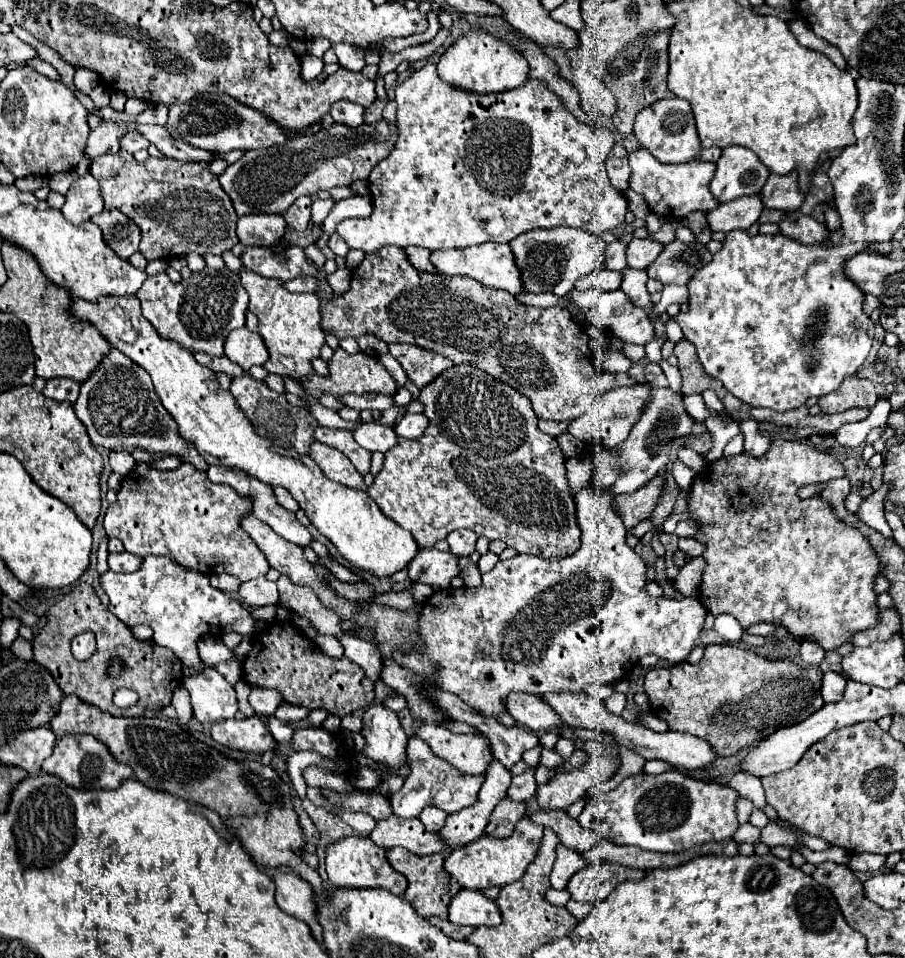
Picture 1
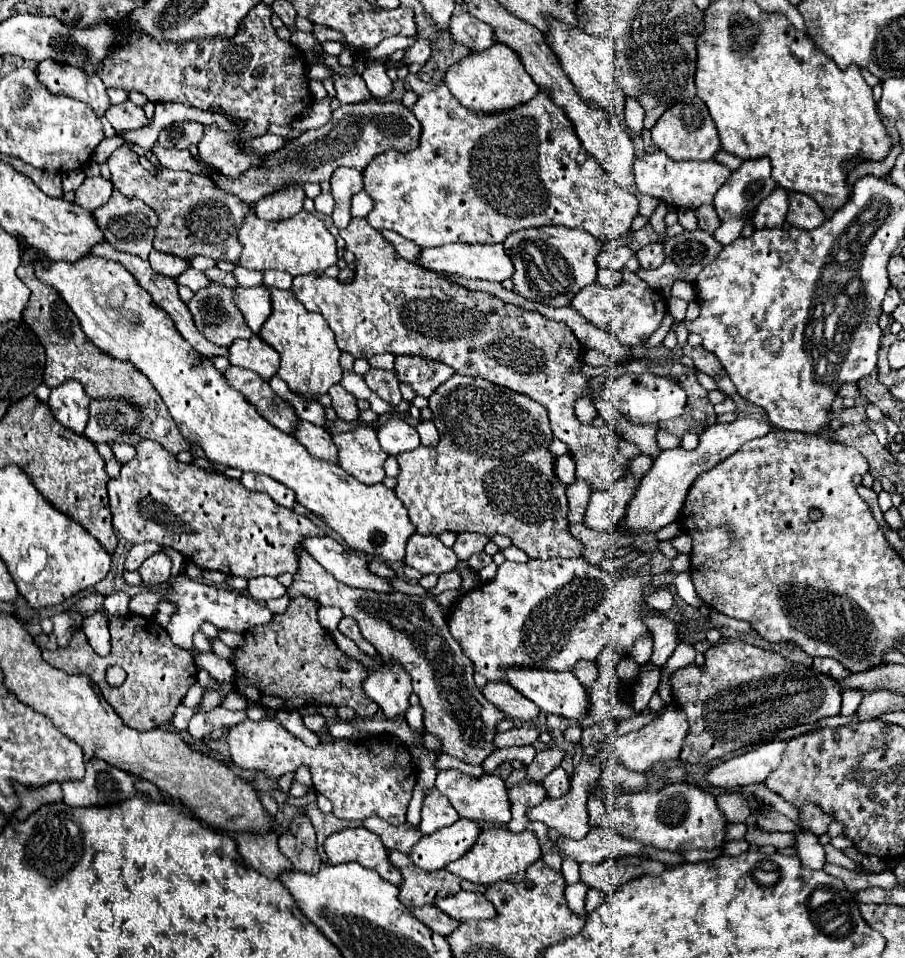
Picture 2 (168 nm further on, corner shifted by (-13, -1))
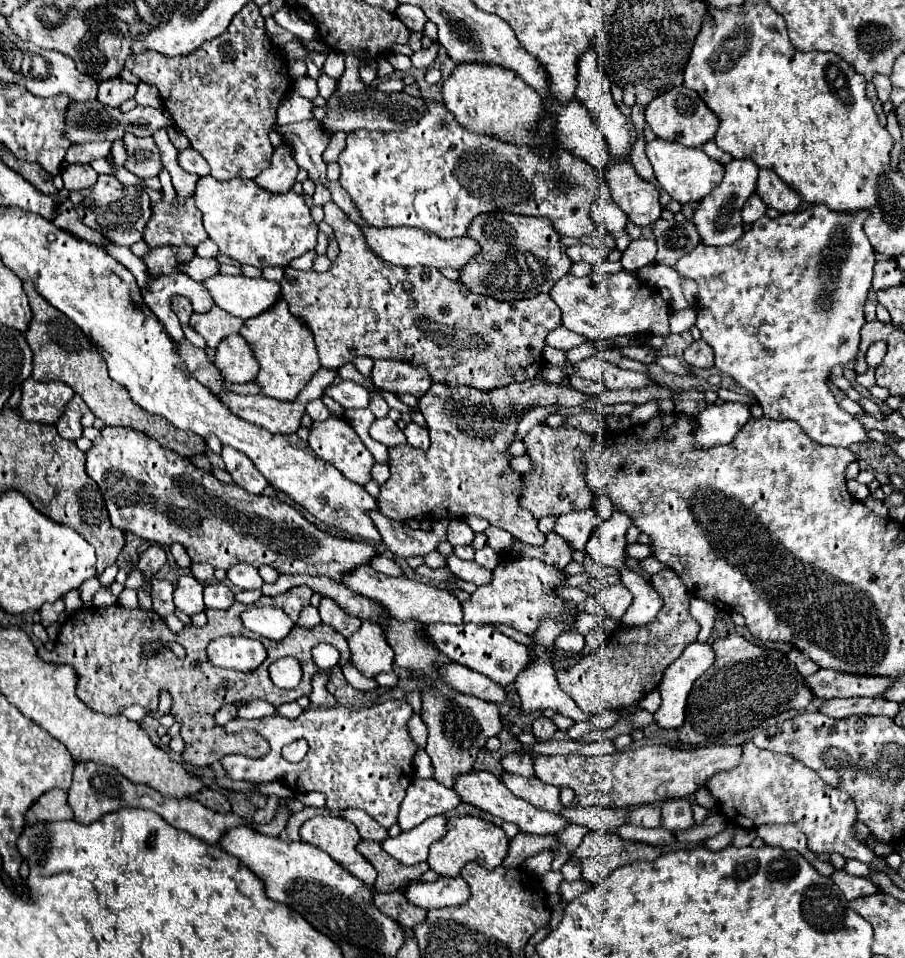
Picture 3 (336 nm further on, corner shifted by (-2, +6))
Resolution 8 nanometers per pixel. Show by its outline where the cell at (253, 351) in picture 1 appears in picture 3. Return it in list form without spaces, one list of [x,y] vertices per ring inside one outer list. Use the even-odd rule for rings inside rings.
[[[230,335],[216,349],[216,367],[232,383],[248,383],[256,377],[258,365],[248,343],[240,335]]]

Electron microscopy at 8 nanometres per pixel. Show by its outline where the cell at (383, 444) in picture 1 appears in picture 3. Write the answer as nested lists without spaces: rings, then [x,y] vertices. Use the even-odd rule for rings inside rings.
[[[384,417],[384,419],[376,419],[370,427],[370,437],[386,447],[394,447],[394,445],[402,445],[406,443],[406,435],[404,431],[390,419],[390,417]]]

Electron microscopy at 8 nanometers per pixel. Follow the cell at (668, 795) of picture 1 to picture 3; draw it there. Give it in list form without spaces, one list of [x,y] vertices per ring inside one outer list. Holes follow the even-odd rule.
[[[686,799],[662,801],[662,823],[664,823],[664,829],[668,831],[692,827],[694,825],[692,805]]]

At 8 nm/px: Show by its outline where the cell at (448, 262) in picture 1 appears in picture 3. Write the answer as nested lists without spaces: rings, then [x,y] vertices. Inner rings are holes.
[[[360,227],[368,247],[374,251],[376,257],[386,261],[388,265],[402,265],[402,267],[452,267],[460,269],[464,267],[478,251],[480,245],[470,237],[456,237],[456,239],[440,239],[438,235],[432,235],[428,231],[420,231],[418,227]]]

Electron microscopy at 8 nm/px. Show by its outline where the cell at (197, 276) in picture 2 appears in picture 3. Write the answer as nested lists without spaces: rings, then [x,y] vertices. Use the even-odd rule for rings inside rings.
[[[214,275],[204,281],[204,287],[210,291],[220,309],[242,319],[264,313],[278,303],[282,295],[280,283],[268,279],[248,279],[244,275]]]

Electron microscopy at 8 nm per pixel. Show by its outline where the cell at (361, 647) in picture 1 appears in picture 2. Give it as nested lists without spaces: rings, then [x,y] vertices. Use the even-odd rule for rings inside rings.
[[[343,618],[343,620],[339,622],[339,630],[341,630],[349,640],[353,640],[363,652],[367,652],[371,658],[377,658],[377,650],[375,650],[375,646],[363,638],[363,634],[359,632],[359,626],[357,626],[355,620],[351,620],[351,618]]]

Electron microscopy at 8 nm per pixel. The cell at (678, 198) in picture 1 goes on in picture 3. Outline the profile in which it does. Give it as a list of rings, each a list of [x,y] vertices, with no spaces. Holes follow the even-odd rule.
[[[654,139],[646,143],[646,155],[654,167],[660,187],[674,201],[680,201],[680,203],[704,199],[716,187],[716,183],[720,183],[724,177],[724,165],[710,159],[702,149],[688,149],[680,143],[668,143],[664,139]]]

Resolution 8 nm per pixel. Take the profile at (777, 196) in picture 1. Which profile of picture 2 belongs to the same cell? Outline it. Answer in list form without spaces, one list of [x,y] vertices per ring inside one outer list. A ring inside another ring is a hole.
[[[775,188],[755,210],[753,224],[755,228],[779,228],[785,222],[789,210],[789,192],[783,188]]]

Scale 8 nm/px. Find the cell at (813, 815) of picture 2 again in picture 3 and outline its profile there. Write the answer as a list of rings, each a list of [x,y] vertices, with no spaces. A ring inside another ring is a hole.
[[[752,741],[742,743],[742,747],[744,757],[740,767],[720,771],[706,783],[706,789],[720,803],[730,823],[744,829],[756,829],[764,823],[802,823],[812,853],[840,853],[846,859],[858,859],[866,865],[886,863],[884,857],[874,855],[874,851],[852,833],[858,819],[854,799],[846,791],[826,785],[816,771],[792,755],[760,749]]]

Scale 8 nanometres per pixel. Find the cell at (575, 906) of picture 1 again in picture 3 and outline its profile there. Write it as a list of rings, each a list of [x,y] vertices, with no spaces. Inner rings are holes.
[[[578,879],[576,883],[568,883],[568,881],[562,881],[562,883],[560,883],[560,895],[562,895],[564,901],[576,899],[576,897],[578,897],[580,893],[584,893],[586,889],[590,889],[590,883],[586,883],[586,881],[582,881],[582,879]]]

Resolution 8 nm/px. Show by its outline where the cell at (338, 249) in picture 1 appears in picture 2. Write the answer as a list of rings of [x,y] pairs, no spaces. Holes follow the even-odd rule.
[[[341,168],[339,172],[333,174],[331,194],[335,198],[335,210],[333,210],[331,218],[339,230],[347,228],[347,224],[351,222],[349,202],[351,202],[351,196],[361,190],[363,190],[363,174],[361,172],[355,172],[353,168]]]

